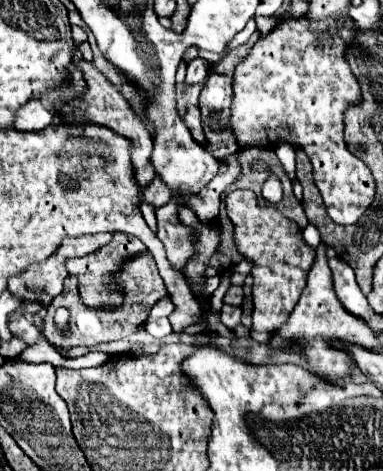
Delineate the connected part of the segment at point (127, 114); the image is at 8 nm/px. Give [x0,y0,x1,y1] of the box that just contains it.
[72,25,154,189]

